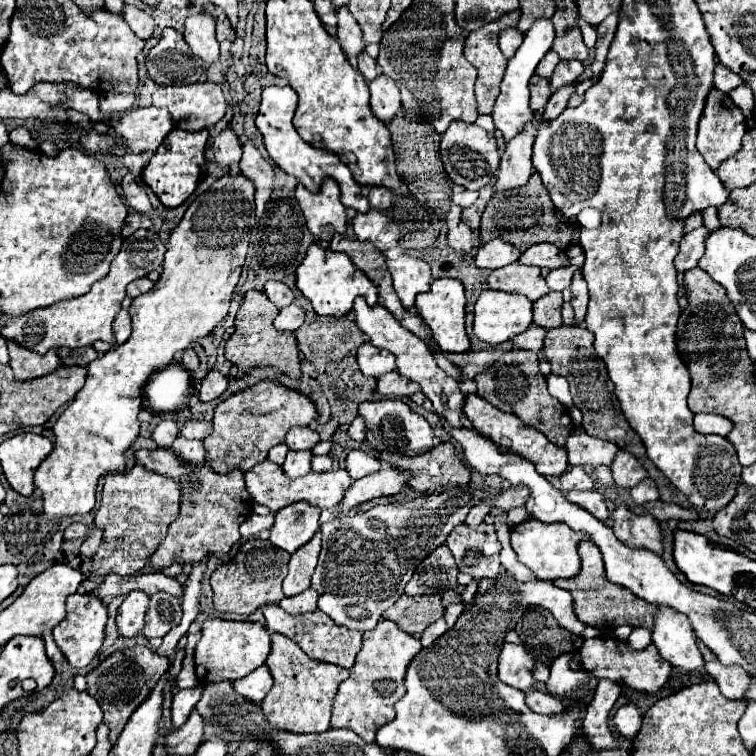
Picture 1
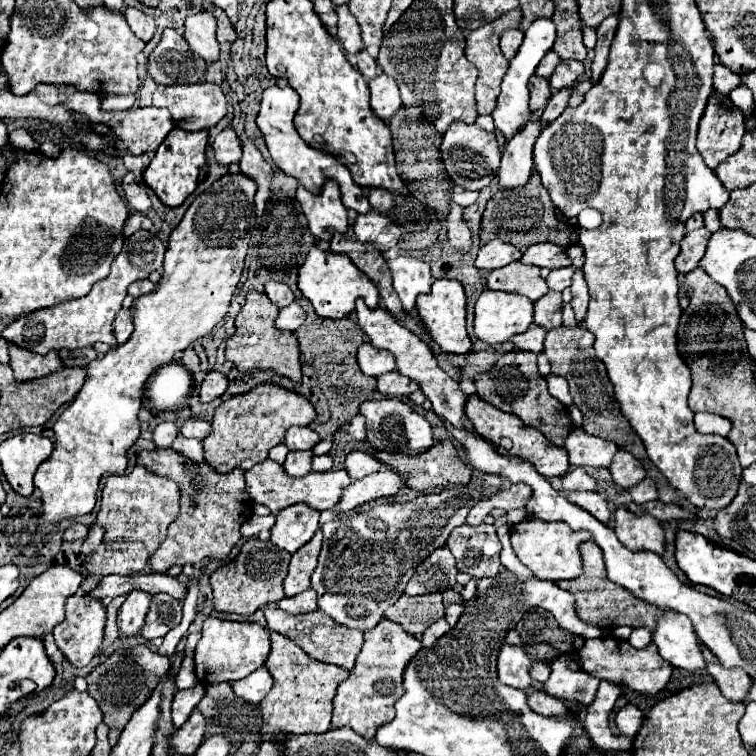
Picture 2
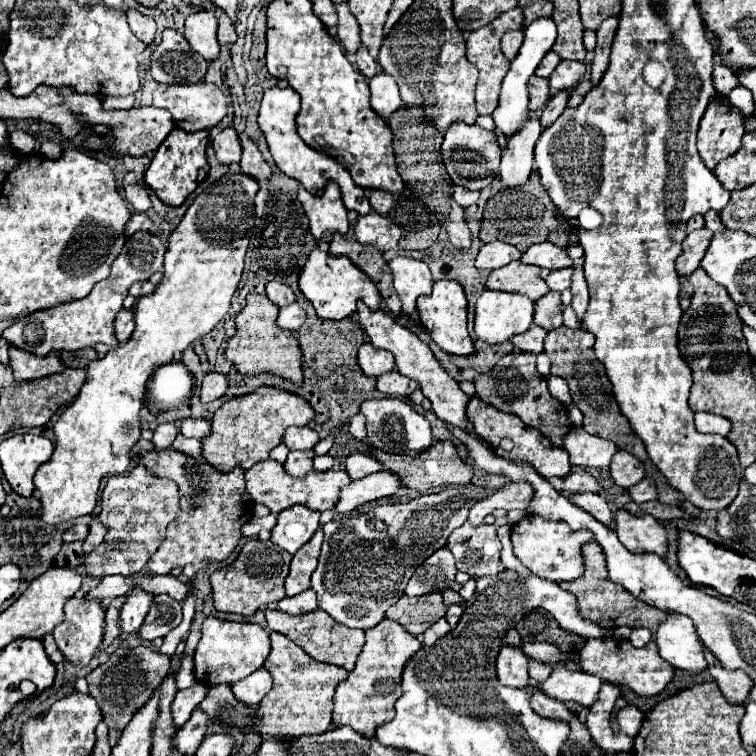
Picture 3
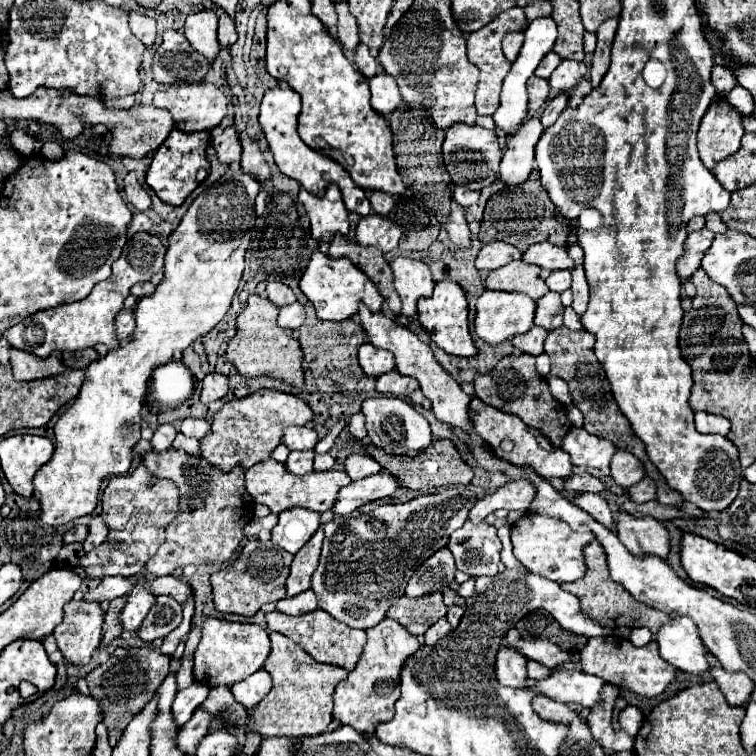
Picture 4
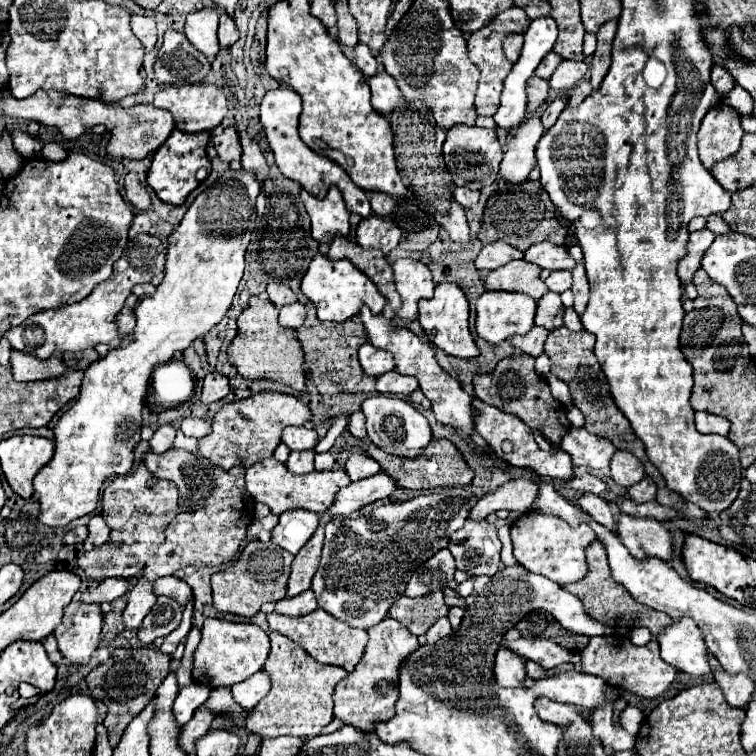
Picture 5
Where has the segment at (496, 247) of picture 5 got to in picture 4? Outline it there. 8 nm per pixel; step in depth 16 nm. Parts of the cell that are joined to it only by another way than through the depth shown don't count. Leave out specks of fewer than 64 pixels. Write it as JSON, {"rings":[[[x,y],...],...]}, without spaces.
{"rings":[[[502,240],[498,242],[490,242],[484,244],[478,258],[476,258],[476,268],[478,270],[496,270],[512,260],[520,260],[522,252],[518,252],[518,248],[512,248],[508,244],[504,244]]]}

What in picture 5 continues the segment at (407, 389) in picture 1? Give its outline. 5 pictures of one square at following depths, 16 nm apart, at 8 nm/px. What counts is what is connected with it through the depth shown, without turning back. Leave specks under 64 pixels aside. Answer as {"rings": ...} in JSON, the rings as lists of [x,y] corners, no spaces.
{"rings":[[[396,370],[384,374],[376,382],[376,390],[380,394],[404,394],[410,396],[418,388],[418,380],[412,376],[402,376]]]}

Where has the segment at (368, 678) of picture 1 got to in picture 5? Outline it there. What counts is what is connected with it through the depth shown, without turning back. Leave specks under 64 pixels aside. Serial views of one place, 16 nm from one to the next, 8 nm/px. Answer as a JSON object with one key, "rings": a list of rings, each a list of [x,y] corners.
{"rings":[[[384,618],[376,626],[370,626],[368,636],[370,640],[362,662],[334,688],[334,716],[366,732],[374,730],[378,720],[390,720],[394,716],[394,704],[398,700],[398,666],[404,662],[408,652],[420,646],[418,638],[392,618]]]}

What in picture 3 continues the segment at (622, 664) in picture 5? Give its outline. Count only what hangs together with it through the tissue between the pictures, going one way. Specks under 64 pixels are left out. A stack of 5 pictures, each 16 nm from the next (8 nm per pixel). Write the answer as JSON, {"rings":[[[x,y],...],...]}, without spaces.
{"rings":[[[616,636],[590,638],[580,650],[580,668],[586,674],[596,674],[610,684],[628,688],[640,696],[658,696],[674,678],[674,668],[660,658],[656,642],[650,642],[644,648],[634,648],[626,638],[622,640]]]}

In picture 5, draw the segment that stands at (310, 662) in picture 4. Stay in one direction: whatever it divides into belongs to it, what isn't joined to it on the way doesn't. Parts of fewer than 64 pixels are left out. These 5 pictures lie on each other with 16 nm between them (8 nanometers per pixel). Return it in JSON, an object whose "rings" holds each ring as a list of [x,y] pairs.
{"rings":[[[270,632],[268,636],[272,650],[264,664],[264,670],[270,676],[272,688],[246,718],[246,728],[262,738],[276,738],[284,734],[314,738],[324,726],[332,722],[332,692],[348,672],[340,666],[316,662],[298,644],[278,632]]]}

